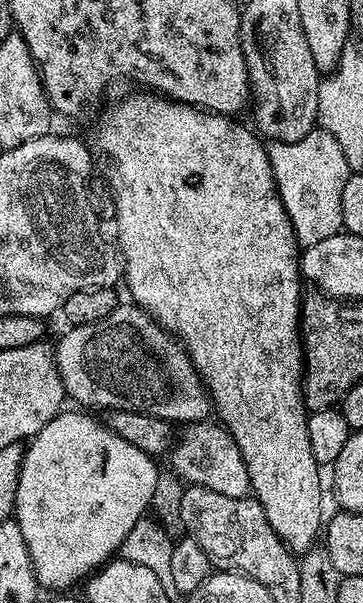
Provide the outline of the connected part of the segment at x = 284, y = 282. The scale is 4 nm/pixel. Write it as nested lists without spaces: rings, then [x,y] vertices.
[[[152,94],[140,95],[144,96],[136,96],[131,101],[128,100],[124,104],[114,105],[113,108],[101,118],[100,129],[96,132],[96,144],[100,147],[101,154],[108,159],[108,184],[112,187],[112,200],[116,203],[116,232],[120,235],[120,240],[118,239],[118,251],[122,257],[122,276],[126,284],[128,280],[128,292],[132,295],[129,297],[131,297],[135,303],[139,304],[144,311],[150,313],[167,332],[172,333],[172,335],[183,344],[185,350],[188,351],[188,357],[192,359],[194,366],[200,371],[200,377],[204,380],[205,386],[208,387],[208,394],[212,397],[212,402],[218,416],[220,412],[220,417],[218,417],[219,423],[228,429],[229,436],[234,438],[234,442],[238,446],[238,450],[246,462],[246,470],[248,471],[248,477],[252,483],[250,489],[251,495],[254,497],[255,503],[262,506],[262,510],[266,514],[266,518],[270,522],[274,534],[278,534],[278,538],[285,544],[289,552],[293,554],[309,552],[317,543],[318,537],[322,532],[322,520],[320,524],[321,469],[318,467],[314,454],[310,450],[310,434],[306,434],[308,412],[305,409],[304,396],[301,392],[301,381],[304,378],[304,346],[300,335],[300,309],[302,307],[302,291],[300,292],[300,284],[302,285],[300,257],[302,255],[302,249],[296,242],[296,231],[292,229],[292,220],[286,214],[284,204],[281,202],[280,195],[276,189],[276,179],[272,173],[272,167],[270,166],[268,148],[265,147],[265,145],[260,145],[260,143],[262,143],[261,137],[257,135],[251,127],[249,127],[250,129],[243,128],[242,125],[235,124],[237,122],[235,119],[222,117],[215,112],[205,112],[199,108],[192,108],[189,104],[177,104],[167,98],[157,98]]]

